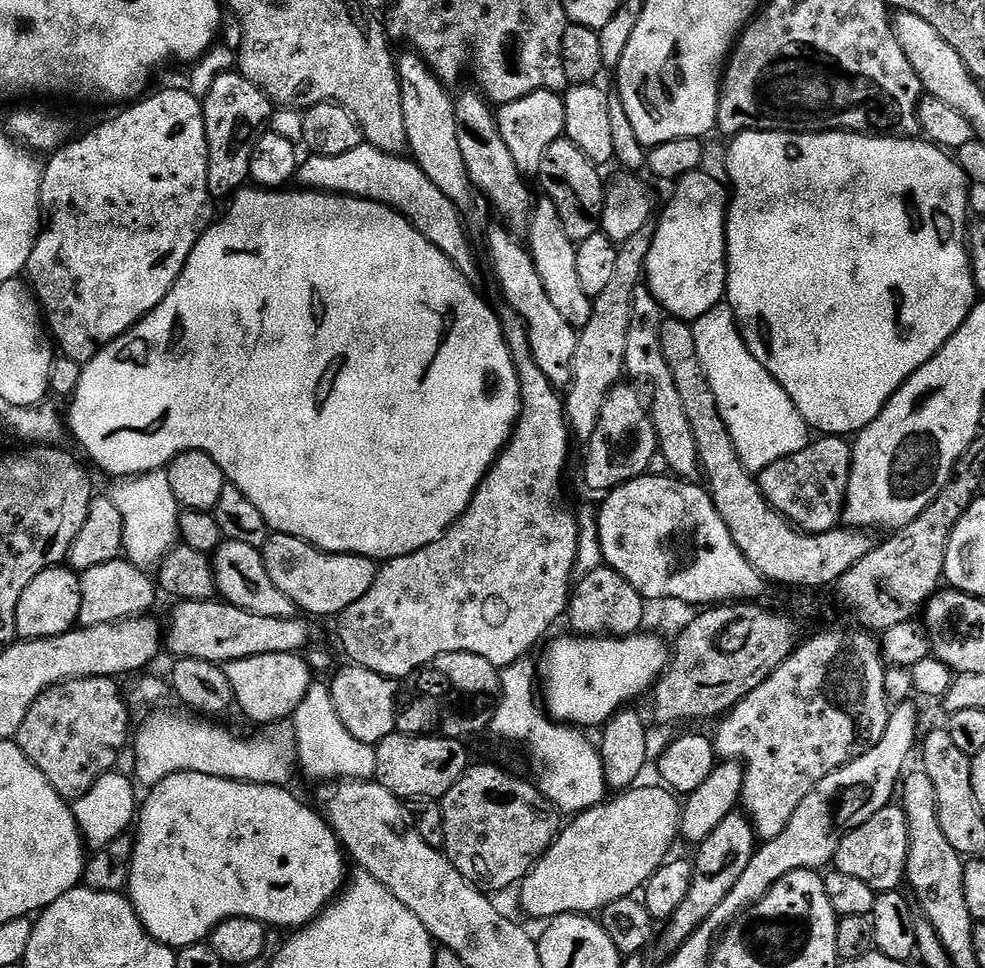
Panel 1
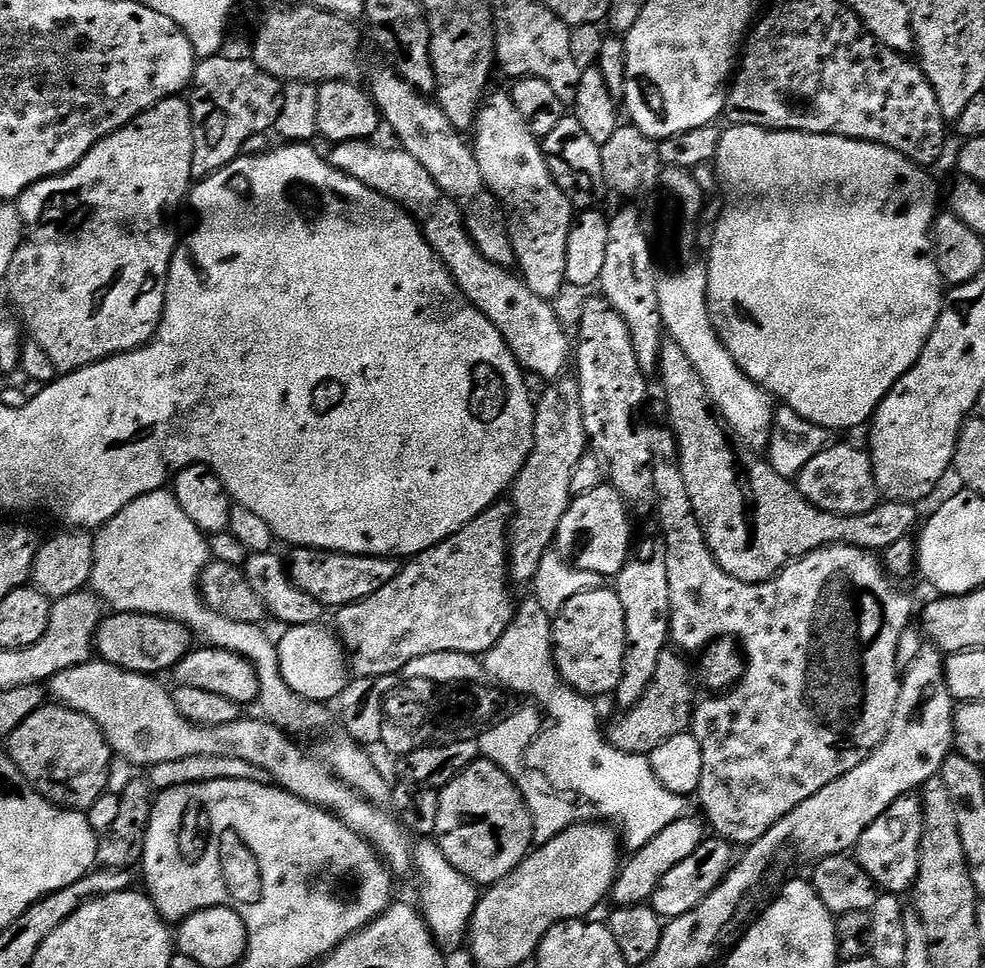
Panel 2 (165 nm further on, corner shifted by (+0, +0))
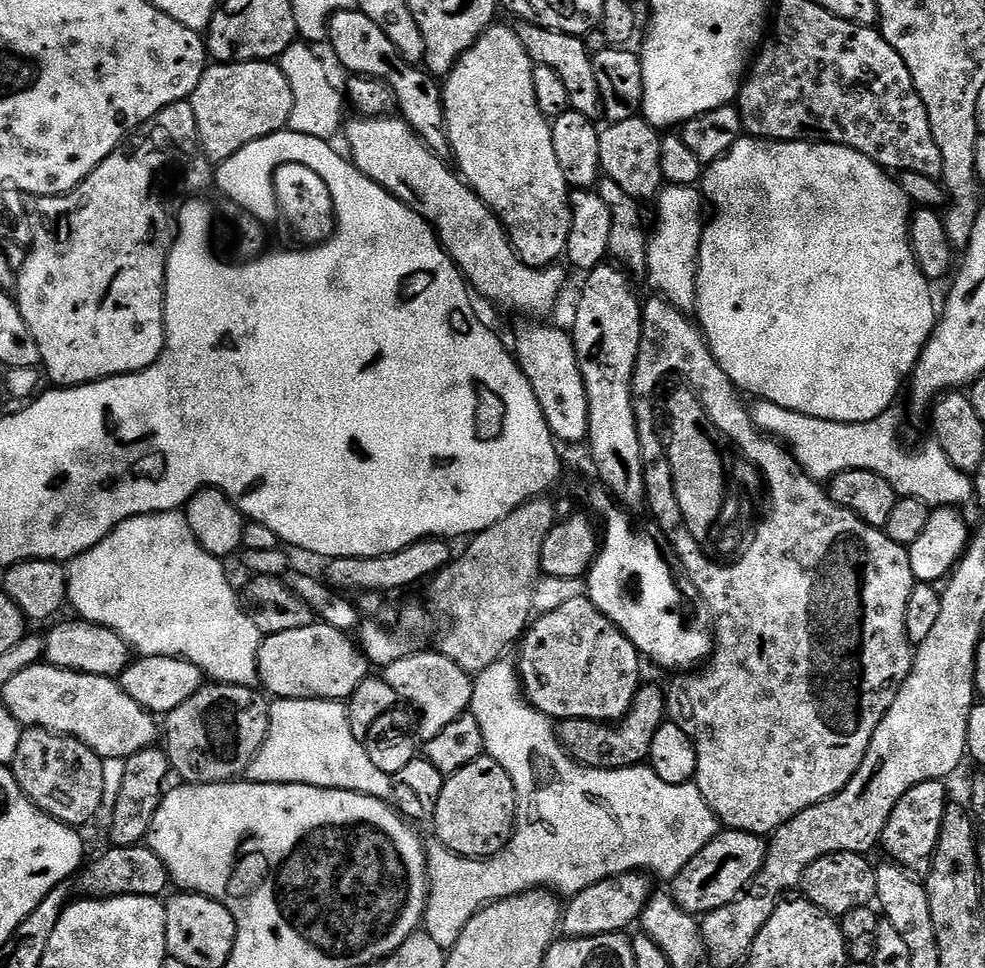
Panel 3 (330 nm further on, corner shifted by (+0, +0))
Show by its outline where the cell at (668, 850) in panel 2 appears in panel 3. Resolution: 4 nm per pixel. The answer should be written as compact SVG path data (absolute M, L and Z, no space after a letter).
M639 871L618 874L586 886L586 890L571 897L563 905L560 932L570 940L601 936L611 932L623 933L628 930L624 928L630 927L631 924L635 925L639 921L648 899L654 895L652 883L654 880L651 875Z

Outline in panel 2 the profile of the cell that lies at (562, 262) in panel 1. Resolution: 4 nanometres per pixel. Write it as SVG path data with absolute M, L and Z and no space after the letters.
M507 91L495 92L485 99L474 129L478 170L482 170L486 186L518 225L514 239L519 275L526 286L538 294L538 298L555 301L556 295L568 284L566 248L574 223L574 209L566 194L562 194L558 182L554 182L541 141L537 133L532 131L529 121L518 110Z

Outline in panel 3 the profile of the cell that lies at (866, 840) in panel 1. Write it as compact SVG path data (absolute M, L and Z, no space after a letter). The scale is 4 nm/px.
M927 780L914 786L914 790L906 790L898 806L894 806L886 822L886 830L880 836L882 848L888 851L887 859L902 865L920 878L930 874L938 846L938 834L942 830L942 814L946 814L946 806L950 803L950 796L944 787L945 781Z

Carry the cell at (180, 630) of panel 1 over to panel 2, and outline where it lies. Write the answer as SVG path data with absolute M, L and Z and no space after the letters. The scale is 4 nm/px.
M113 611L105 615L100 622L100 629L96 631L96 643L94 652L105 664L113 664L127 672L142 672L145 674L160 674L175 669L176 663L183 658L187 652L193 651L194 637L184 624L176 620L168 620L164 616L148 616L145 612L118 612Z

